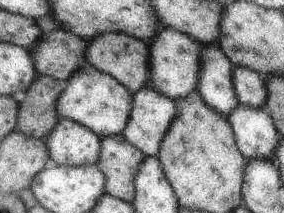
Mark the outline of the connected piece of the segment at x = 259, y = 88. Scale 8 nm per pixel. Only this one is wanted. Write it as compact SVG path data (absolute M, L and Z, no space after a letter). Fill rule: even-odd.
M236 66L233 69L232 81L240 104L255 108L263 107L268 97L264 78L257 71L244 66Z

